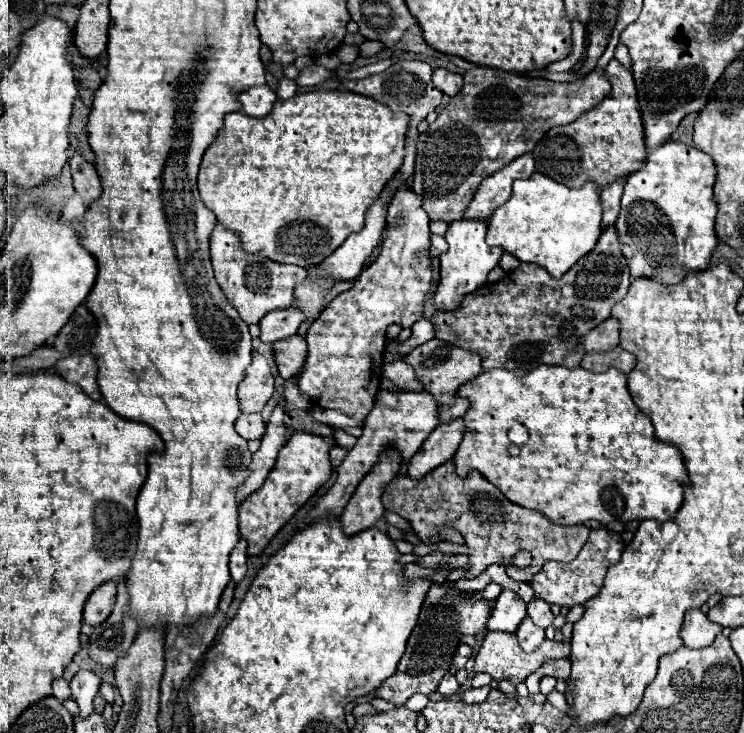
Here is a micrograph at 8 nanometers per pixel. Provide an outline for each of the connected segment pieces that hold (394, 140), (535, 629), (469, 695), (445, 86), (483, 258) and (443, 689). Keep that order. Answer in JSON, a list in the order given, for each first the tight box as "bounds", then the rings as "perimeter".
[{"bounds":[199,90,409,268],"perimeter":[[[309,90],[309,92],[301,92],[301,94],[295,94],[293,98],[289,98],[285,102],[277,100],[273,104],[273,110],[263,118],[251,118],[245,112],[231,112],[231,114],[225,116],[225,124],[219,130],[217,138],[205,150],[201,170],[199,170],[201,200],[209,210],[213,210],[219,224],[223,224],[225,228],[229,228],[229,230],[233,230],[241,236],[243,248],[247,252],[261,254],[261,256],[267,256],[267,258],[271,258],[275,262],[283,262],[283,264],[299,264],[299,266],[305,266],[305,268],[315,266],[321,260],[325,260],[327,254],[331,254],[335,248],[339,248],[351,232],[359,232],[363,228],[363,216],[365,216],[367,204],[371,200],[375,200],[375,196],[379,196],[379,192],[383,190],[383,184],[387,184],[387,180],[391,180],[391,176],[395,176],[395,172],[403,164],[407,124],[409,124],[407,114],[403,114],[403,112],[395,114],[395,112],[391,112],[391,108],[387,108],[387,104],[381,104],[381,102],[373,100],[371,96],[363,96],[363,94],[349,92],[349,90]]]},{"bounds":[517,616,545,652],"perimeter":[[[527,616],[521,626],[517,628],[517,638],[519,638],[519,644],[525,652],[533,652],[535,648],[541,646],[541,642],[545,640],[545,630],[539,628],[537,624],[533,624],[533,620]]]},{"bounds":[463,686,491,704],"perimeter":[[[483,686],[483,688],[469,688],[469,690],[465,690],[465,694],[463,694],[463,700],[465,700],[467,704],[483,702],[483,700],[487,698],[489,690],[491,690],[491,686]]]},{"bounds":[433,68,463,96],"perimeter":[[[437,68],[433,72],[433,84],[447,96],[455,96],[459,92],[459,88],[463,86],[463,76],[461,74],[455,74],[455,72],[449,72],[449,70],[443,70],[443,68]]]},{"bounds":[435,218,503,310],"perimeter":[[[461,218],[449,224],[445,240],[449,242],[449,250],[441,254],[441,282],[435,292],[435,308],[437,310],[451,310],[459,306],[459,300],[467,292],[475,292],[487,280],[491,268],[495,268],[503,256],[503,248],[493,248],[485,242],[487,222],[479,218]]]},{"bounds":[437,672,461,696],"perimeter":[[[447,672],[447,676],[443,676],[443,680],[441,680],[441,684],[439,684],[437,692],[439,692],[439,694],[443,694],[443,696],[453,696],[459,688],[461,688],[461,686],[459,686],[459,682],[457,682],[455,674],[449,674],[449,672]]]}]

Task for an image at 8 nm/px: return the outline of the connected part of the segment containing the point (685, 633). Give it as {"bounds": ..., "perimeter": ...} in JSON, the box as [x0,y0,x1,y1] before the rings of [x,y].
{"bounds":[681,610,723,648],"perimeter":[[[687,610],[681,628],[681,638],[689,648],[703,648],[711,644],[721,634],[721,630],[723,626],[711,622],[701,610]]]}

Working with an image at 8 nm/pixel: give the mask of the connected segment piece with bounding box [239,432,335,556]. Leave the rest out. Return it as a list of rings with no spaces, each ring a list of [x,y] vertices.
[[[295,432],[289,444],[279,452],[275,468],[267,476],[265,484],[247,496],[239,506],[239,534],[247,540],[247,556],[259,556],[271,538],[293,518],[293,514],[329,480],[331,462],[329,448],[335,442],[307,432]]]

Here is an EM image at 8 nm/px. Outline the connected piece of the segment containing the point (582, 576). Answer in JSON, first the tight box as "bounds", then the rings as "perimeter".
{"bounds":[527,528,625,606],"perimeter":[[[599,528],[599,530],[591,530],[589,540],[585,542],[585,546],[581,548],[579,556],[569,562],[569,564],[561,564],[561,562],[547,562],[537,574],[533,574],[533,578],[527,582],[535,594],[549,602],[549,604],[559,604],[559,606],[575,606],[575,604],[585,604],[587,600],[591,600],[593,596],[597,596],[607,568],[609,564],[617,564],[621,558],[625,544],[621,540],[619,534],[611,534],[607,532],[607,528]]]}

